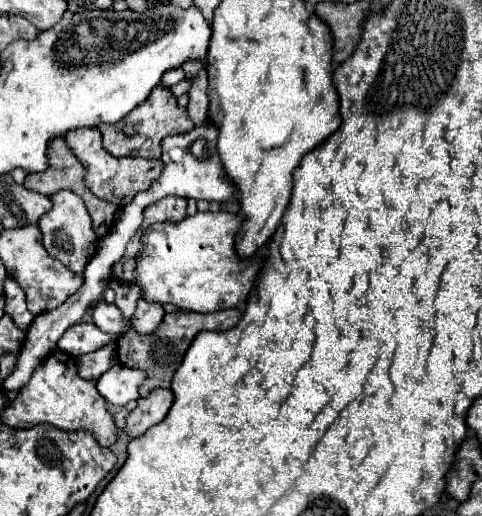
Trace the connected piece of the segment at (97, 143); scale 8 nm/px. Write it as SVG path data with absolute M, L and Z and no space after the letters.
M84 127L84 129L76 129L76 131L68 131L64 135L64 141L70 147L70 151L78 157L78 161L84 165L86 187L96 197L118 203L120 207L128 205L134 199L136 191L148 189L152 179L156 179L156 175L160 175L160 171L162 171L160 159L142 159L142 157L120 157L118 159L118 157L108 155L108 151L104 151L104 147L102 147L100 131L96 127Z

